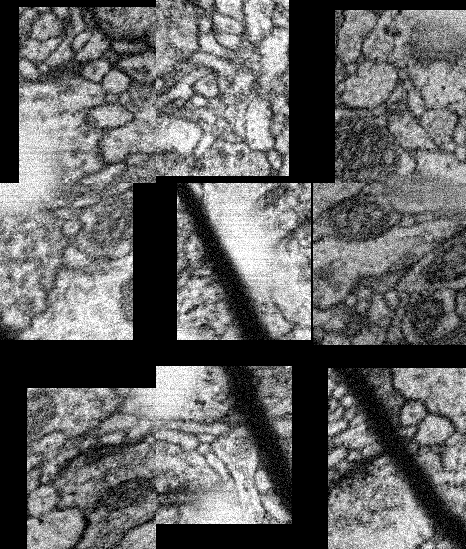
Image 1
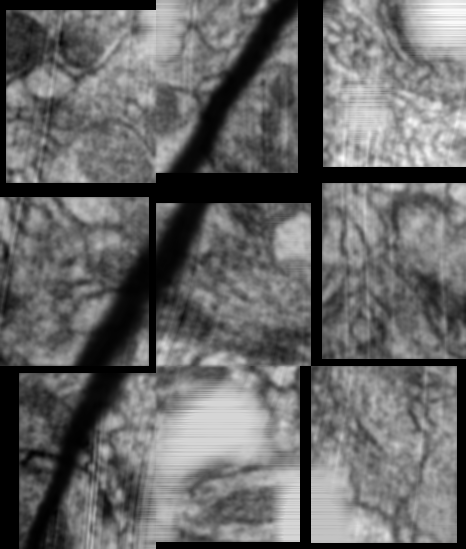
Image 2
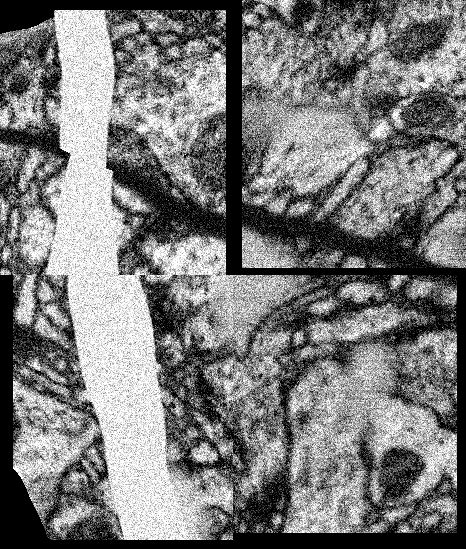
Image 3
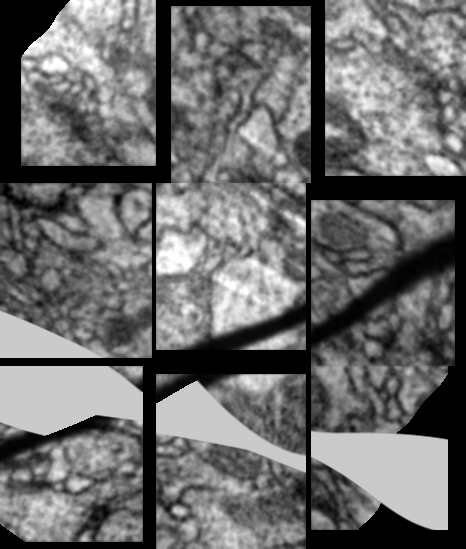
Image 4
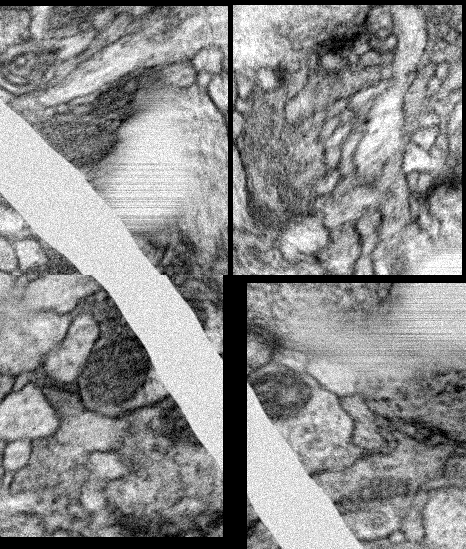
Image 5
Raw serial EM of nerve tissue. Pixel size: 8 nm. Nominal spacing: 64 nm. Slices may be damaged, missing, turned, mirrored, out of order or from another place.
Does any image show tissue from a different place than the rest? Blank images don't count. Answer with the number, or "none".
3

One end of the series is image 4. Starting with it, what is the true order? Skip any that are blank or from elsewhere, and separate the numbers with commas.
4, 2, 5, 1

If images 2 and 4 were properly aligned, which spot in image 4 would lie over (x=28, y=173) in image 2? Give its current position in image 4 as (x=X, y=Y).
(x=383, y=417)

